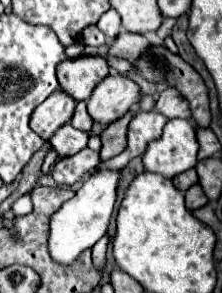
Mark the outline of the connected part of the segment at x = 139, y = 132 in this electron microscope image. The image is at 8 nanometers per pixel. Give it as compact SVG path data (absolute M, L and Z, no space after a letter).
M136 112L128 124L128 146L122 154L116 158L102 162L96 170L120 170L132 160L134 156L142 156L146 150L146 144L150 140L156 140L162 136L162 128L168 122L160 112Z

